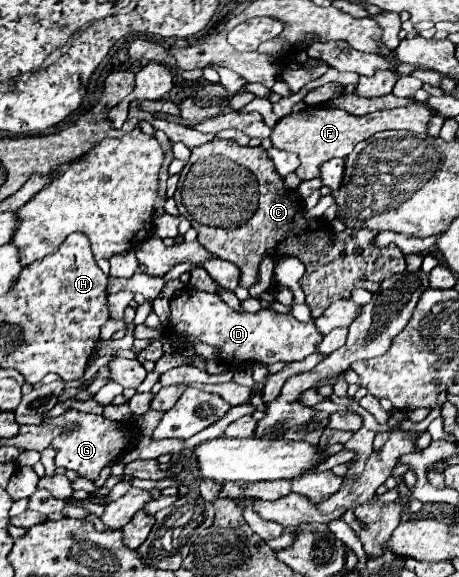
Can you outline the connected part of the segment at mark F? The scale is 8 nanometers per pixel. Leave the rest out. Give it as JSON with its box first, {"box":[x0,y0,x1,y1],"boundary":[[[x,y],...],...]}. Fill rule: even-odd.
{"box":[270,105,430,179],"boundary":[[[332,105],[326,107],[306,107],[300,113],[286,115],[278,119],[270,139],[272,145],[282,151],[292,151],[300,159],[300,167],[296,169],[296,175],[300,179],[314,179],[320,177],[320,165],[332,157],[346,157],[352,153],[354,145],[360,141],[366,141],[378,131],[386,129],[404,129],[414,133],[426,133],[426,123],[430,119],[430,111],[426,105],[406,105],[398,109],[384,109],[368,115],[352,115],[346,111],[338,111]],[[424,129],[424,131],[418,131]]]}

